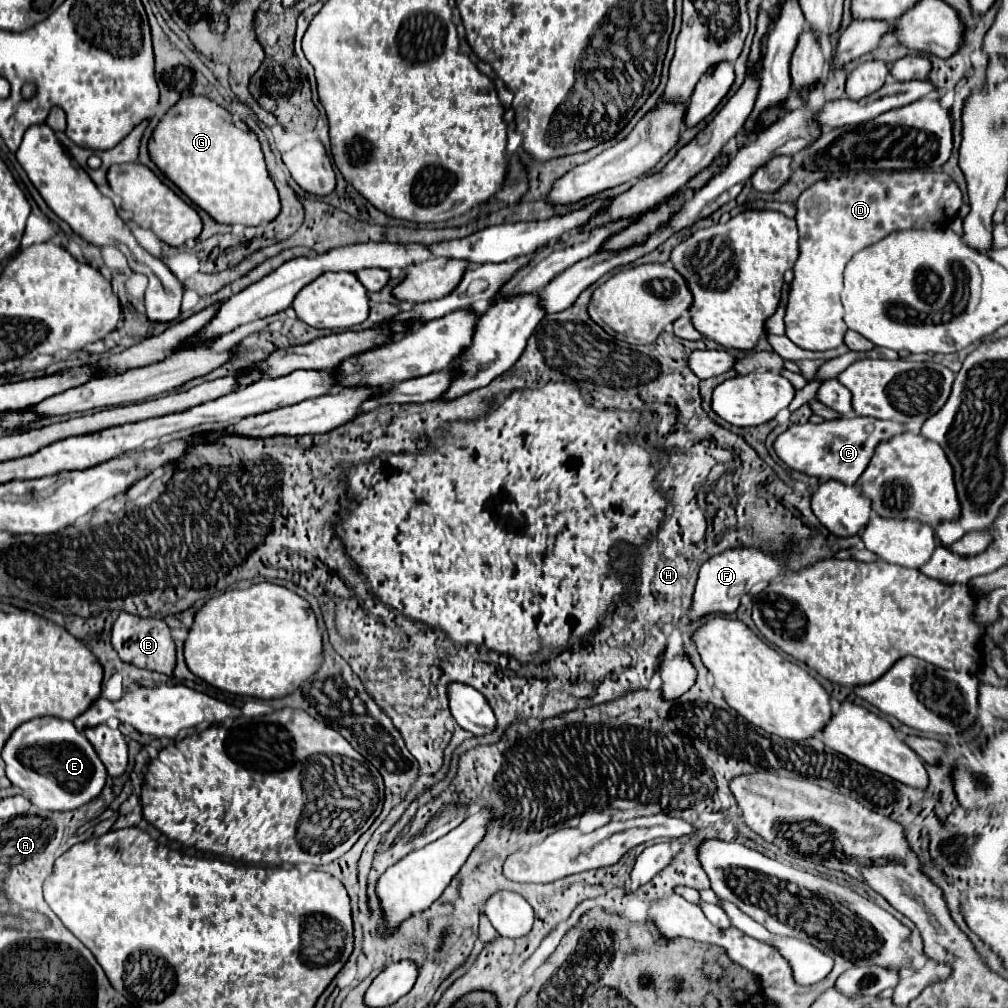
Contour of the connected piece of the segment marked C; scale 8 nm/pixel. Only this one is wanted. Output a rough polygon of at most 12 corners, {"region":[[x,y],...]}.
{"region":[[873,417],[793,425],[779,459],[855,485],[877,443],[903,427]]}

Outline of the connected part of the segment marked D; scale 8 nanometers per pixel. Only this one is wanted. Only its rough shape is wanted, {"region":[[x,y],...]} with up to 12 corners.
{"region":[[847,171],[797,199],[785,335],[843,345],[843,269],[895,229],[947,229],[947,173]]}

